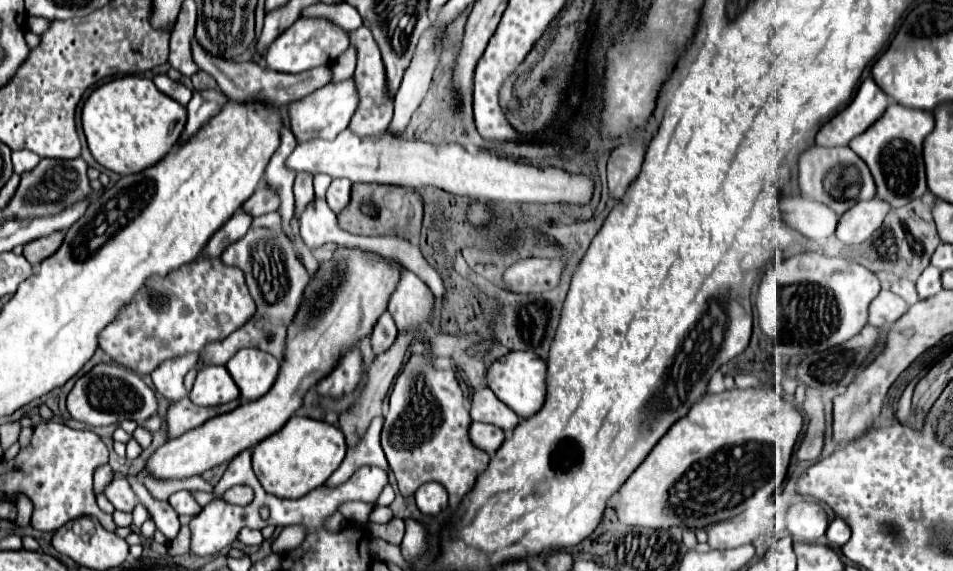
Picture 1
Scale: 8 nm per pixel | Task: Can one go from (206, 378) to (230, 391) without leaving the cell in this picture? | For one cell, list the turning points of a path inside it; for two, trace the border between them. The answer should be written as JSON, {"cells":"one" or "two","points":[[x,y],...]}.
{"cells":"one","points":[[218,383],[227,383]]}

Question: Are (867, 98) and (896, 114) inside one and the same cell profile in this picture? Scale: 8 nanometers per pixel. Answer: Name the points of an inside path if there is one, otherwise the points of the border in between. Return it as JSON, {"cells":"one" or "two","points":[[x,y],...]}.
{"cells":"two","points":[[848,146],[855,137],[870,129],[871,125],[874,125],[875,121],[878,121],[883,116],[883,113],[886,113],[891,101]]}

